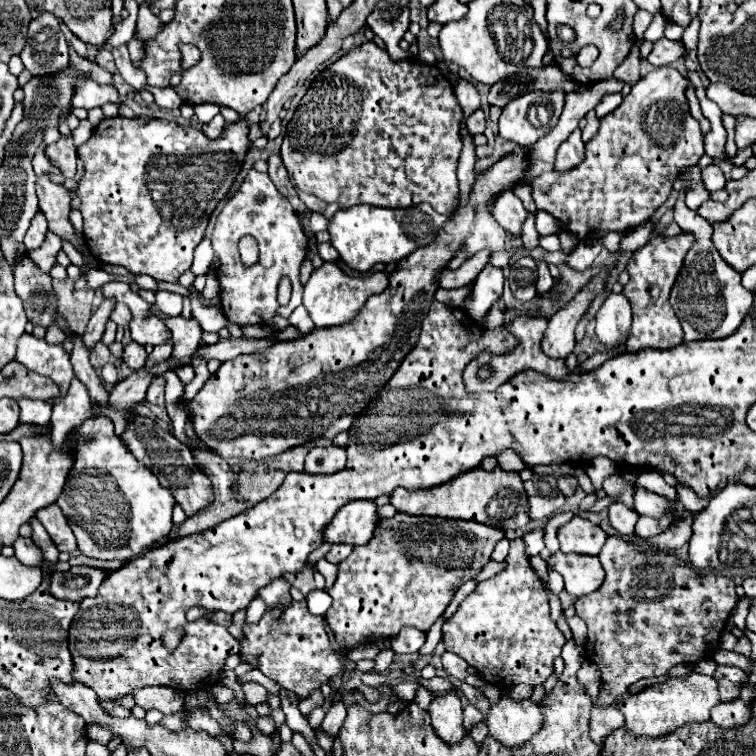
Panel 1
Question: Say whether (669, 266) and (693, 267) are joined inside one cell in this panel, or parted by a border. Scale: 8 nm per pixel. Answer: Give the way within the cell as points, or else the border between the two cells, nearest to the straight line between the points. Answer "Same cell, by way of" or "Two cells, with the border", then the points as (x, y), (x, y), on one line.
Two cells, with the border (682, 232), (694, 234), (696, 243), (693, 244), (693, 247), (684, 257), (684, 266), (677, 276), (670, 295), (670, 305), (680, 321)

